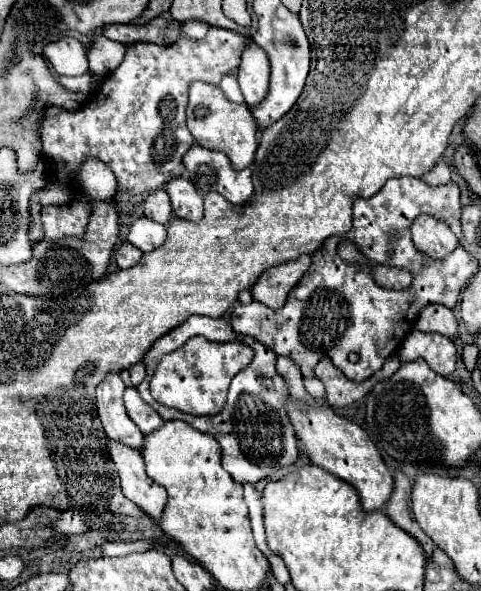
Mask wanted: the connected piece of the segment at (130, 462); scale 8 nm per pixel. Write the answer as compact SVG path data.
M109 440L109 454L119 472L123 494L159 526L159 516L163 516L167 504L167 492L147 476L141 452Z

